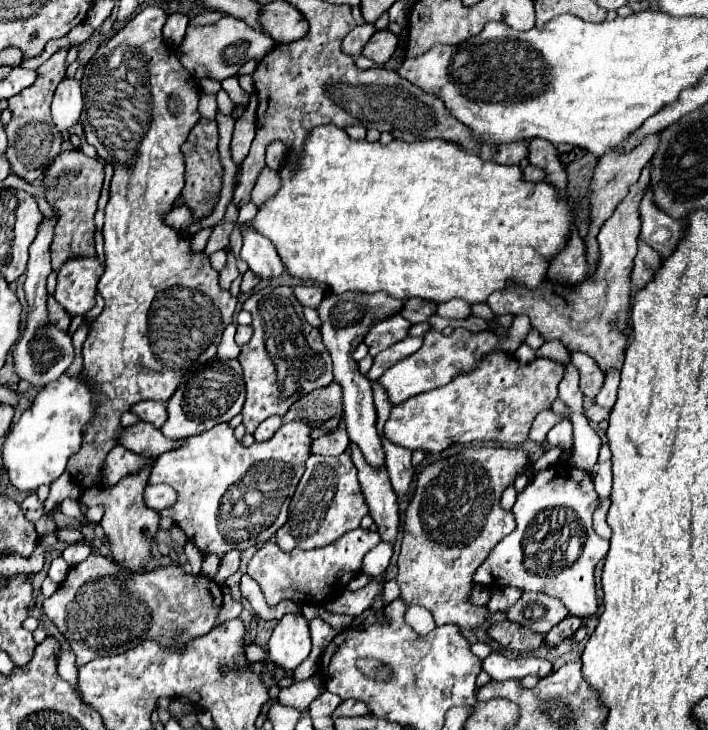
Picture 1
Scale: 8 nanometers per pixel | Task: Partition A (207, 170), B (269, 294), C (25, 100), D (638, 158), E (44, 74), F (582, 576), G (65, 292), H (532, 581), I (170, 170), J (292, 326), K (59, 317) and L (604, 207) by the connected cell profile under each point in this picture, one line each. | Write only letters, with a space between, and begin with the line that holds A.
A
B J
C E
D L
F H
G
I
K

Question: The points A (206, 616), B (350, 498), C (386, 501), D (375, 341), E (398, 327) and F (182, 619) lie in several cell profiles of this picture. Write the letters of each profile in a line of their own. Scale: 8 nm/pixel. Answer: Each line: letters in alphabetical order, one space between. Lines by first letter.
A F
B
C
D E

